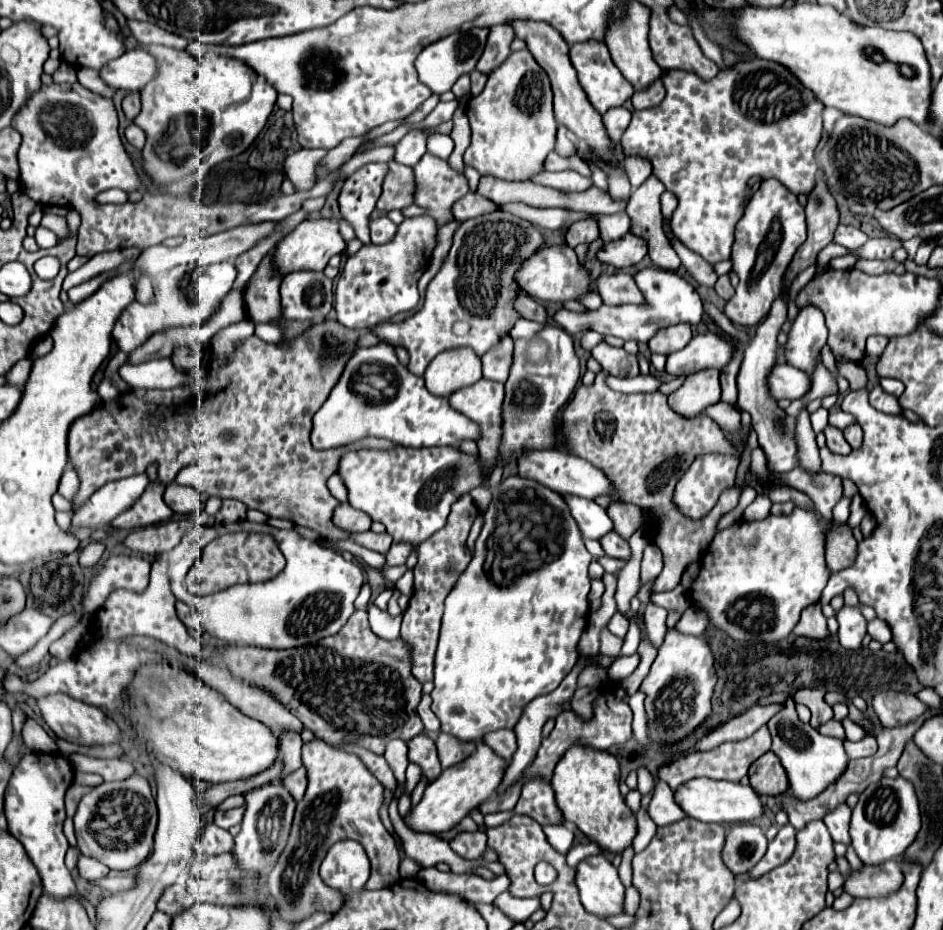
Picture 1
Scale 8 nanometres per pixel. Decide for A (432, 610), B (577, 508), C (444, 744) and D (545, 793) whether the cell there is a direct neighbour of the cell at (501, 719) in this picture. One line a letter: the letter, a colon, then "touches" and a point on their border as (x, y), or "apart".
A: touches (443, 613)
B: touches (572, 517)
C: touches (457, 738)
D: apart

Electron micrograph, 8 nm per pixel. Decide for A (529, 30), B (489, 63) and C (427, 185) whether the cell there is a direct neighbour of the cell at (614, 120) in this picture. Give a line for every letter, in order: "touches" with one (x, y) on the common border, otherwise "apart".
A: touches (606, 133)
B: apart
C: apart

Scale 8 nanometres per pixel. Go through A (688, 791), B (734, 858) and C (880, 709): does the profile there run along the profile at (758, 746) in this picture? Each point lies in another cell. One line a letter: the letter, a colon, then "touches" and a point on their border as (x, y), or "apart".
A: touches (707, 777)
B: apart
C: apart

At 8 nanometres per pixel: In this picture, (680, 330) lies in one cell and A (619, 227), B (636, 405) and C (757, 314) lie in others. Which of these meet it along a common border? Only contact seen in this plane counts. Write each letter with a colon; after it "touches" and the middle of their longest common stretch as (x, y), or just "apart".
A: apart
B: apart
C: apart

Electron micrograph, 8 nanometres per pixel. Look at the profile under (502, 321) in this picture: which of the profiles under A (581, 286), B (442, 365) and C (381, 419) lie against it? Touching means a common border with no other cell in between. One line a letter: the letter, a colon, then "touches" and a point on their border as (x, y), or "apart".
A: touches (521, 263)
B: touches (451, 349)
C: touches (413, 373)

